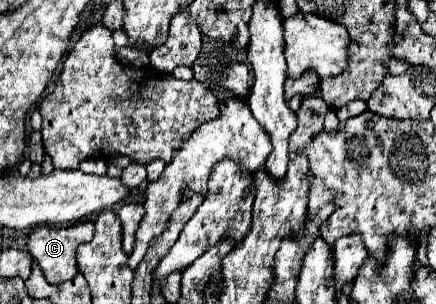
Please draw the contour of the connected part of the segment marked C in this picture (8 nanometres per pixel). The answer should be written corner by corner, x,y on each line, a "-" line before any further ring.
75,223
71,227
39,227
27,239
31,257
39,263
45,279
51,285
61,285
75,277
77,261
75,251
79,243
93,237
93,223

